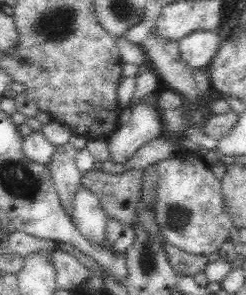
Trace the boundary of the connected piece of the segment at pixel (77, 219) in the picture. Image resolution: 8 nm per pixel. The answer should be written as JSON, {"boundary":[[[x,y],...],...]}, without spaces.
{"boundary":[[[80,184],[72,195],[71,207],[71,217],[78,231],[92,245],[106,247],[105,228],[107,216],[98,197],[90,189],[86,189]]]}

